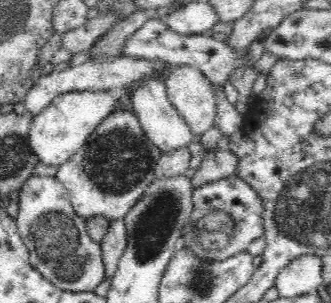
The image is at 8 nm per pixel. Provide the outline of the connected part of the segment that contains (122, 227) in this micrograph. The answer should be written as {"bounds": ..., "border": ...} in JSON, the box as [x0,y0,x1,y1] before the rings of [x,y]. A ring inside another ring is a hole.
{"bounds":[101,220,127,279],"border":[[[124,220],[110,222],[108,231],[101,241],[105,277],[112,279],[117,270],[120,258],[127,246],[127,229]]]}

